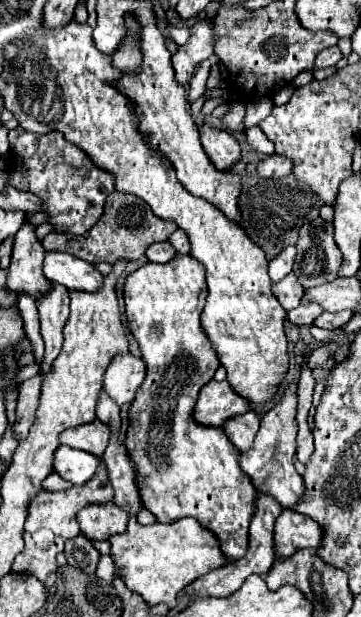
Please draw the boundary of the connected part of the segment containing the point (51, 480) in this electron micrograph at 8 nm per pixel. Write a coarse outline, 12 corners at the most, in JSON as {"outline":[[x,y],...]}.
{"outline":[[56,472],[48,474],[42,482],[44,490],[68,490],[72,482],[66,482]]}

